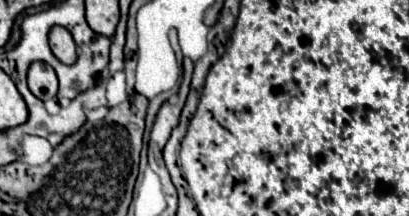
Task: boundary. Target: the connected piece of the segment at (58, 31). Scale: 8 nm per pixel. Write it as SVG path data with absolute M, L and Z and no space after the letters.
M55 26L49 32L49 46L51 46L51 52L55 54L55 58L61 60L63 64L75 64L77 62L75 42L73 42L71 34L65 28Z

